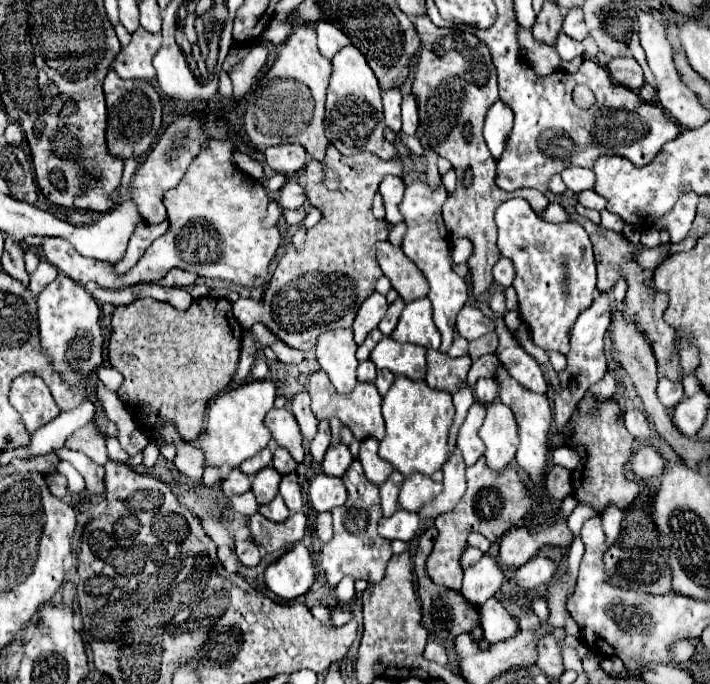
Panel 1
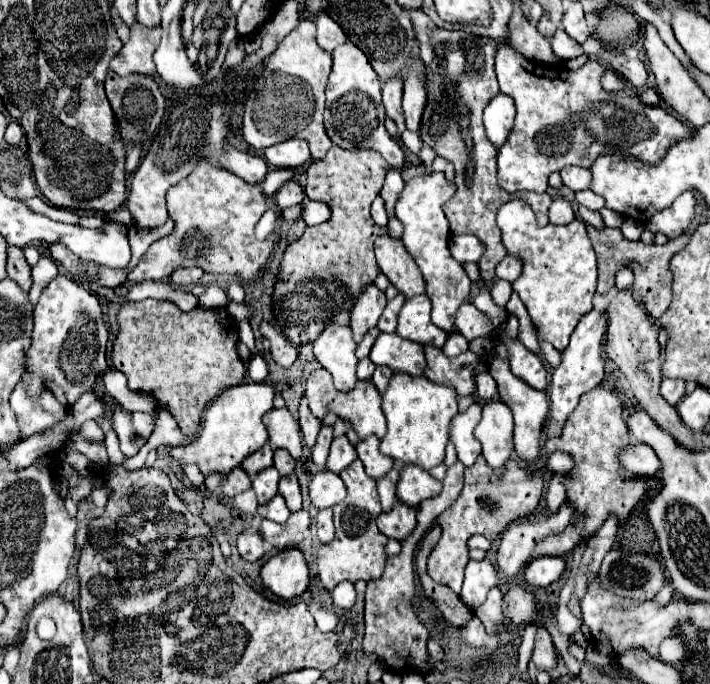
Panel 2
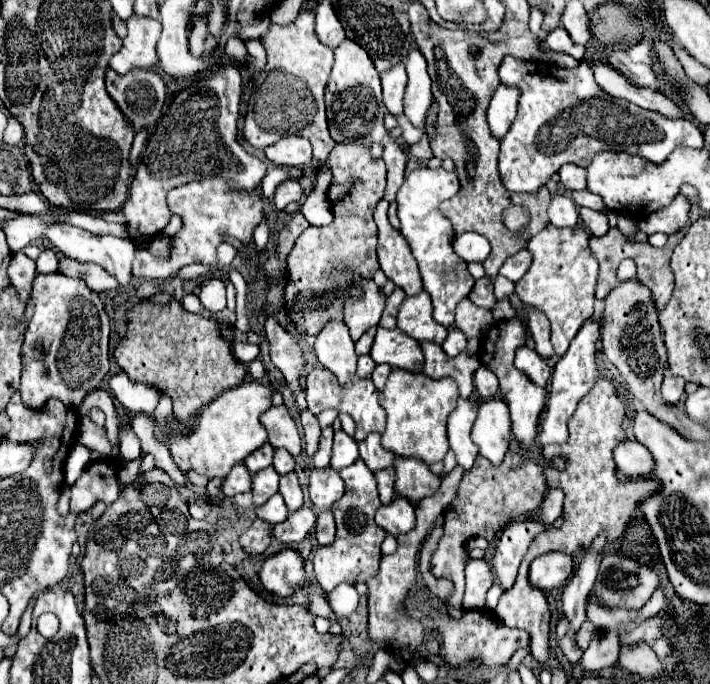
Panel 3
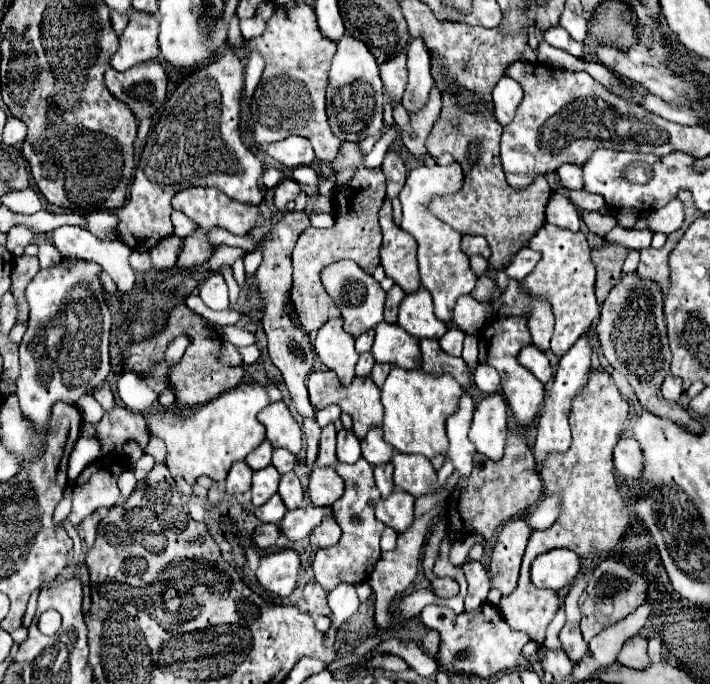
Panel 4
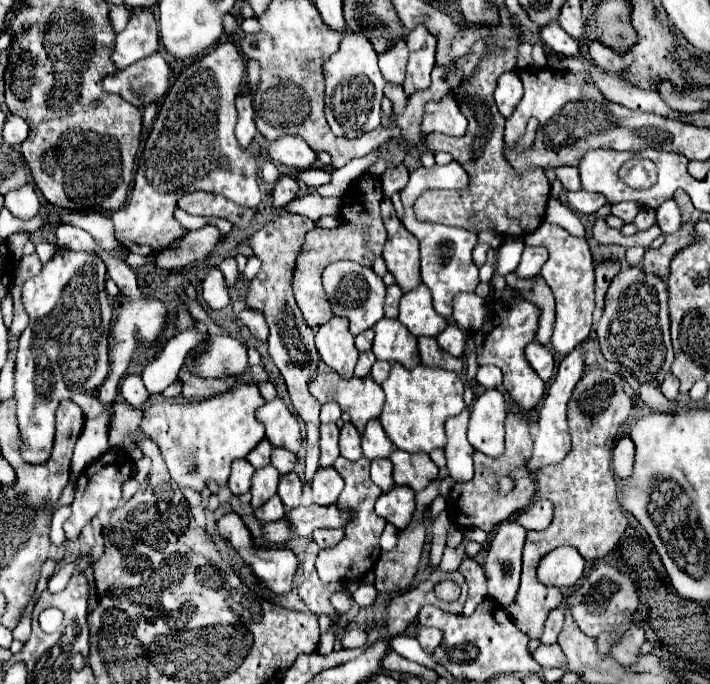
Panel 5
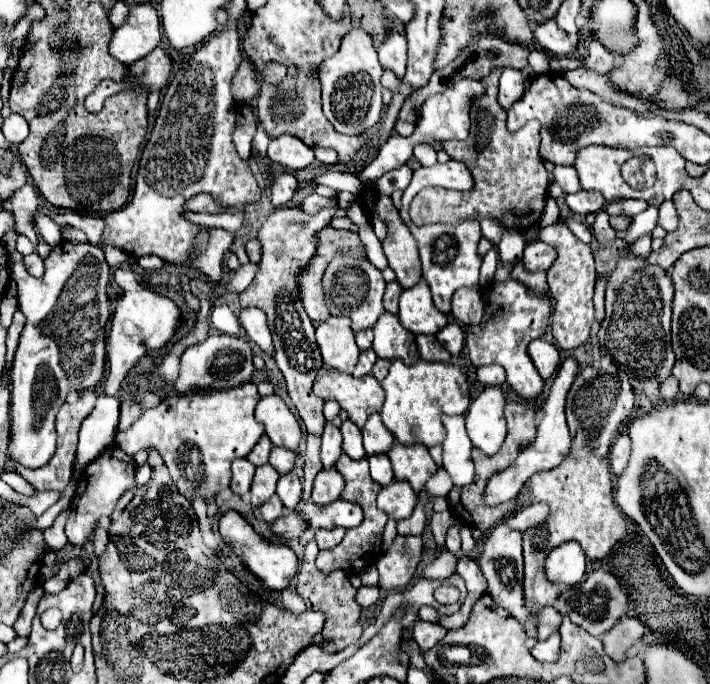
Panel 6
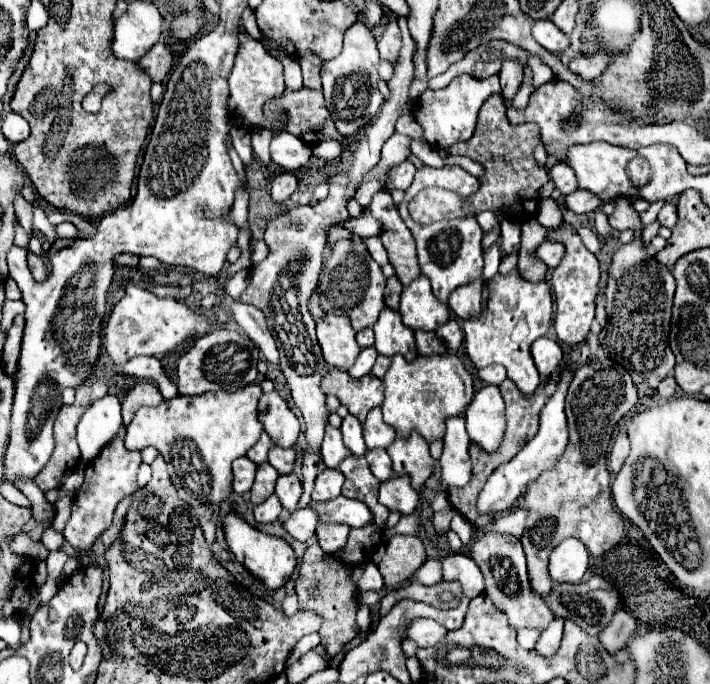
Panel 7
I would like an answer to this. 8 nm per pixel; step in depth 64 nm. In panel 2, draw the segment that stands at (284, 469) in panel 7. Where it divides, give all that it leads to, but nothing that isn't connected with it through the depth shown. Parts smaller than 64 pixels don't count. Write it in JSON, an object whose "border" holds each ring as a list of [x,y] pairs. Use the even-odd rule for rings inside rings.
{"border":[[[276,450],[274,452],[274,468],[282,474],[282,476],[288,476],[294,472],[294,464],[296,460],[286,452],[286,450]]]}

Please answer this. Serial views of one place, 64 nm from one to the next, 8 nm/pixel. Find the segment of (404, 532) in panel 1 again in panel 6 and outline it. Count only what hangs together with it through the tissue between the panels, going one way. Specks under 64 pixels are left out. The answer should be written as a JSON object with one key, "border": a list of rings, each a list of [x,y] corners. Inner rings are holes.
{"border":[[[392,480],[392,484],[384,486],[378,494],[378,508],[396,520],[408,518],[416,502],[418,496],[414,494],[412,486],[404,480]]]}

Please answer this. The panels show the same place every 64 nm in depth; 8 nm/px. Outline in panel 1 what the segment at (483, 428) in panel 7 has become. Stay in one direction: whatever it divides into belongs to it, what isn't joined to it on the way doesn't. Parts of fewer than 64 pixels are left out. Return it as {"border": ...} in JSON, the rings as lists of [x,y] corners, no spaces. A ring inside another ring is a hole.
{"border":[[[500,400],[486,406],[486,420],[480,428],[480,438],[486,444],[486,464],[494,470],[506,468],[518,448],[518,432],[512,410]]]}

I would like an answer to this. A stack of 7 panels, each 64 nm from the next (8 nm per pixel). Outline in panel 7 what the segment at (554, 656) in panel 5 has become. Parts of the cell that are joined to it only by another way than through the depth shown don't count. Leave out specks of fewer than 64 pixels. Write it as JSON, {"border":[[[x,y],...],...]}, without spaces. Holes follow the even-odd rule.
{"border":[[[554,618],[552,624],[548,624],[548,628],[544,628],[540,632],[540,638],[536,642],[536,652],[542,654],[542,656],[552,656],[558,650],[558,646],[560,646],[562,630],[564,630],[564,620],[562,618]]]}

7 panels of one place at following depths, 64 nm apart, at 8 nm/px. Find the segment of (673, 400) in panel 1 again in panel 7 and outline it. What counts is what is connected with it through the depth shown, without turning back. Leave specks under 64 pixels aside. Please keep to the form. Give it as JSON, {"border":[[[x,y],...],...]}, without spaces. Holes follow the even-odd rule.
{"border":[[[666,376],[666,378],[658,384],[656,392],[660,394],[660,398],[672,398],[672,396],[678,392],[678,384],[676,384],[676,380],[674,380],[672,376]]]}

